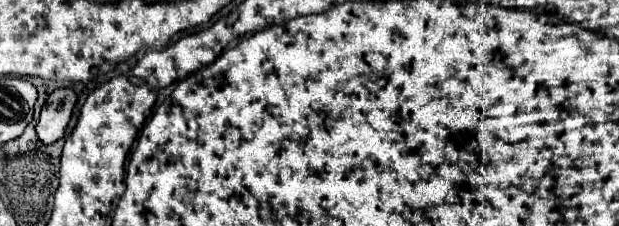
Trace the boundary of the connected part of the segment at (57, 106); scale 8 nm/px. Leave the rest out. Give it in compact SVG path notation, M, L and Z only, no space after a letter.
M56 89L54 93L48 95L40 113L40 121L36 125L38 139L44 145L52 145L64 135L68 121L72 117L74 103L76 103L76 93L72 89Z

